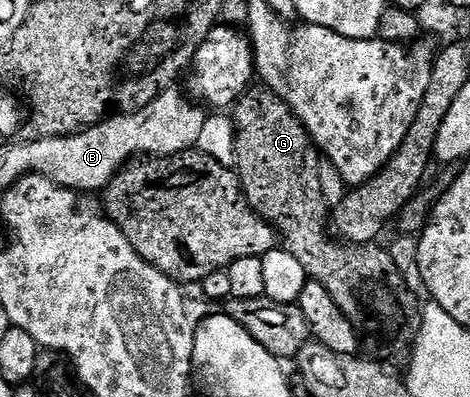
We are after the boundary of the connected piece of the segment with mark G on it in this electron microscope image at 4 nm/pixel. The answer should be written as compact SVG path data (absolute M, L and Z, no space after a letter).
M249 91L245 93L234 106L234 124L236 126L236 163L234 172L240 179L240 185L244 188L244 194L250 203L250 207L263 221L268 222L268 224L276 230L283 248L287 249L290 255L294 255L294 259L298 259L298 263L302 263L302 267L306 267L306 275L308 278L322 283L322 287L326 287L326 291L330 291L330 299L334 299L334 303L338 303L338 311L342 311L342 315L346 315L346 319L350 319L350 323L356 328L356 332L363 338L362 349L369 358L375 359L381 363L400 361L403 357L405 360L405 358L411 354L416 344L416 337L420 334L420 314L422 312L422 305L421 302L416 302L416 300L418 300L417 294L412 293L410 287L406 287L406 279L402 279L402 275L398 275L398 267L394 267L394 259L387 248L376 249L380 247L373 247L372 245L350 245L334 239L333 234L330 232L330 207L322 195L322 179L320 178L322 154L320 150L317 149L316 144L312 142L312 136L308 134L304 124L296 118L294 111L283 99L267 91L259 92L260 93Z

